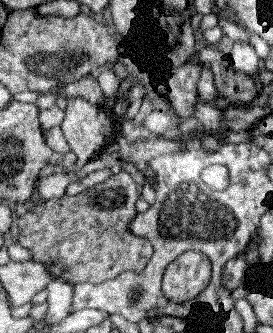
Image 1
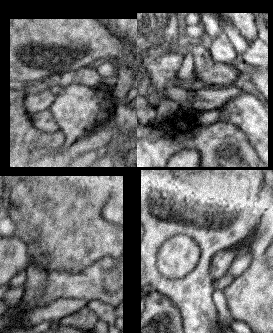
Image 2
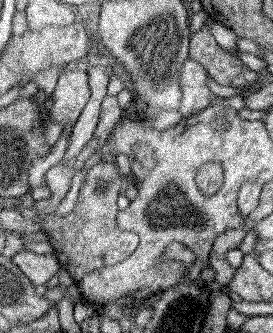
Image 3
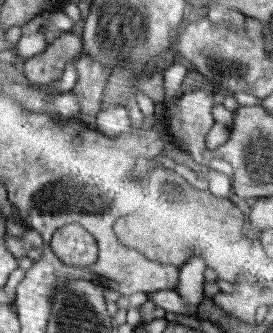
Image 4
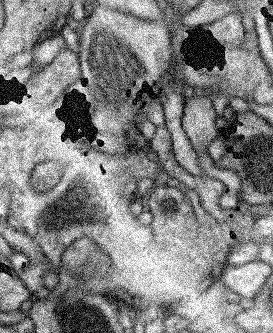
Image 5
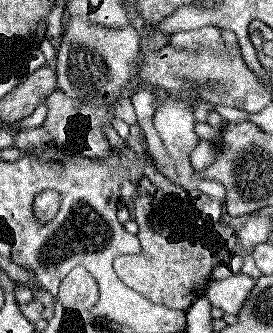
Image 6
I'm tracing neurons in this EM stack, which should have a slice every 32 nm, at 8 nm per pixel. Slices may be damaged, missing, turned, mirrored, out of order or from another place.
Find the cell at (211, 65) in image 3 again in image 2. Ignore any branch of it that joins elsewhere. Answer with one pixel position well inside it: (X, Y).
(216, 75)

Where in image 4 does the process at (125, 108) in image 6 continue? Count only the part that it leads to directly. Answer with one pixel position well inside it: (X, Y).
(153, 86)

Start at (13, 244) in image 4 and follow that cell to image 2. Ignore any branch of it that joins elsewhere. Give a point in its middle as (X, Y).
(242, 262)

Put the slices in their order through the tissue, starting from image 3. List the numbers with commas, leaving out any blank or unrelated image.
3, 5, 6, 4, 1, 2

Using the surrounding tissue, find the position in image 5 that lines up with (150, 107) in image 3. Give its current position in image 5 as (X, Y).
(121, 135)

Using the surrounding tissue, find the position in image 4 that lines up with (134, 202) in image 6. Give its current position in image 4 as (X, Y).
(149, 177)

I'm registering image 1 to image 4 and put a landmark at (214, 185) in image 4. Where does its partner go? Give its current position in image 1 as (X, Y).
(57, 189)

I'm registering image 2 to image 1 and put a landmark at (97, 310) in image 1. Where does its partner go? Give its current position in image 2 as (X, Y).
(73, 299)

